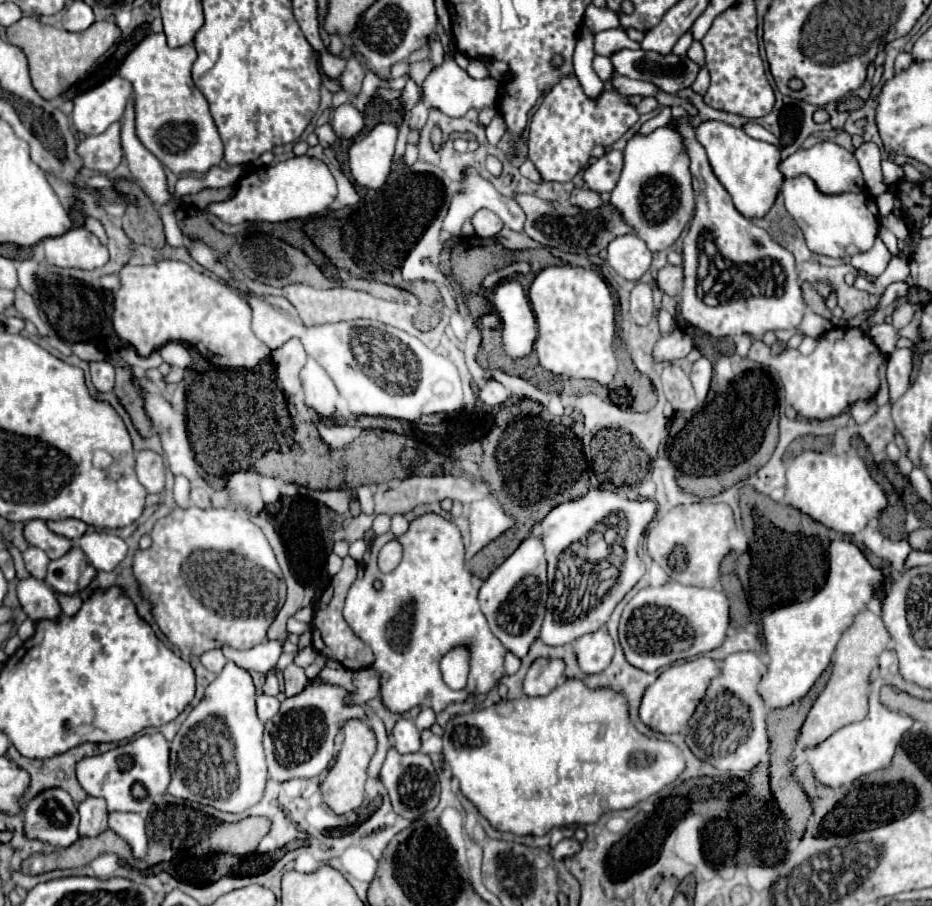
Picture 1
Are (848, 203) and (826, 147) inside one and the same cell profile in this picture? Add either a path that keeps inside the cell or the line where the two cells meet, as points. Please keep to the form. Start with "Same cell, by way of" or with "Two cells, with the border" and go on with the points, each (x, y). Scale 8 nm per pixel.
Two cells, with the border (786, 179), (806, 174), (817, 185), (819, 192), (826, 195), (841, 195), (842, 193), (849, 192), (858, 193), (860, 190)

